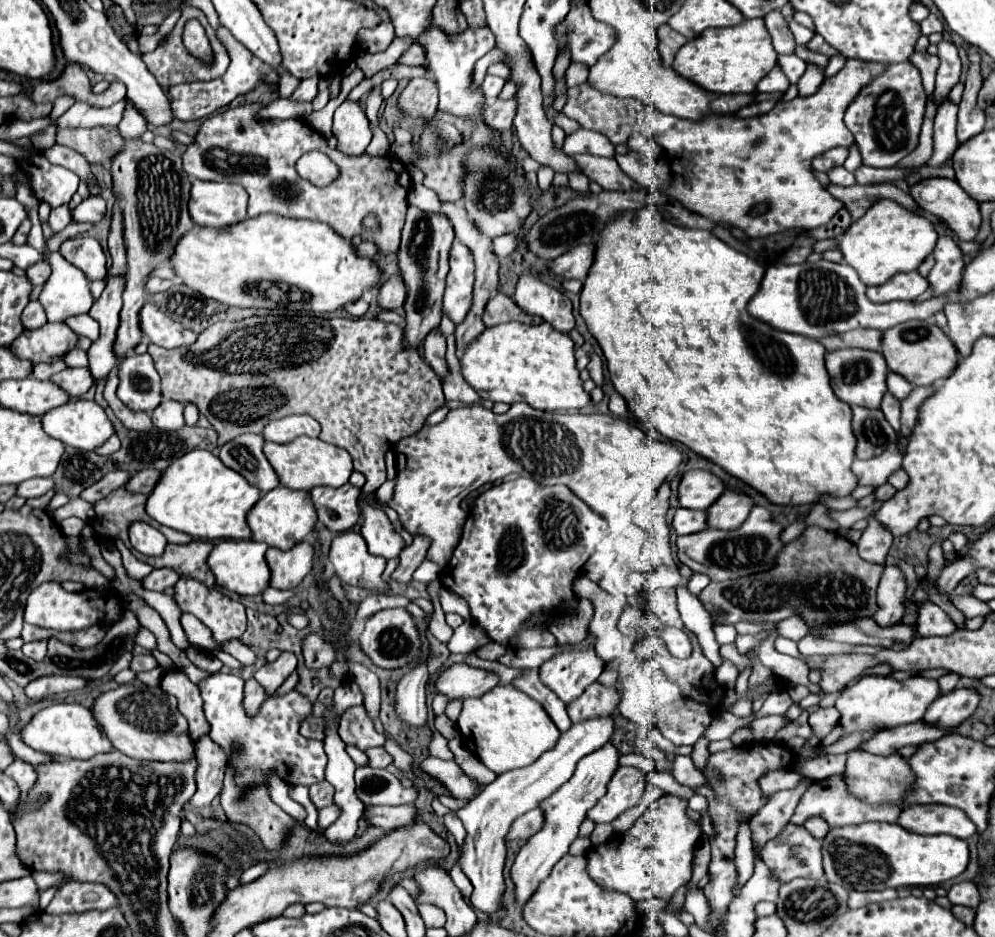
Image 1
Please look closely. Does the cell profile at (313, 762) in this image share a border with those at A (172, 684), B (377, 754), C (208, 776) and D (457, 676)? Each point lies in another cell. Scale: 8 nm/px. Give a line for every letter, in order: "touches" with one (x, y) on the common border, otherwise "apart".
A: touches (203, 709)
B: apart
C: touches (219, 748)
D: apart

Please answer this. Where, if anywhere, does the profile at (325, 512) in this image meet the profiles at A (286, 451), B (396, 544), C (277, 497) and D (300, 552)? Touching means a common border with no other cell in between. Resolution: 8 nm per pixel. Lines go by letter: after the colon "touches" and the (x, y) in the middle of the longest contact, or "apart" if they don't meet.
A: touches (329, 486)
B: touches (360, 506)
C: touches (313, 507)
D: apart

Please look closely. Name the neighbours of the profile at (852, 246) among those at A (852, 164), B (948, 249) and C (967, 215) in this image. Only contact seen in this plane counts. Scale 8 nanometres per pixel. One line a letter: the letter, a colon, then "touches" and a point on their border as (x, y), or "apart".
A: apart
B: touches (935, 245)
C: touches (925, 213)

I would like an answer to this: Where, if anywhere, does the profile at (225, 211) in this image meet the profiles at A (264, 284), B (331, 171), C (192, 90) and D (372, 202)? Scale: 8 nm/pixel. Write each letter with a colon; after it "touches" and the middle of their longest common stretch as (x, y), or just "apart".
A: touches (219, 228)
B: apart
C: apart
D: touches (228, 183)

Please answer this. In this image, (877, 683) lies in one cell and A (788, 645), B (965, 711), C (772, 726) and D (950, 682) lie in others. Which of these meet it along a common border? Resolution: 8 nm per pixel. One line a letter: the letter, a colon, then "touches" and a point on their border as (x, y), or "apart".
A: apart
B: touches (929, 705)
C: apart
D: touches (938, 687)

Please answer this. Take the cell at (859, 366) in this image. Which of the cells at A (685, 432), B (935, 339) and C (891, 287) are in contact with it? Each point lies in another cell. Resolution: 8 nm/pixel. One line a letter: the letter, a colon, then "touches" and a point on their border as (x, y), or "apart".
A: touches (830, 383)
B: touches (883, 359)
C: apart

